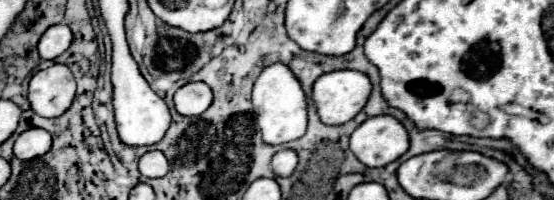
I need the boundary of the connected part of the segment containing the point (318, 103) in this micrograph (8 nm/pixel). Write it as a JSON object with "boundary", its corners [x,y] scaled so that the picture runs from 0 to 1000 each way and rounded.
{"boundary":[[[619,345],[579,375],[565,415],[561,495],[587,625],[619,625],[659,535],[666,475],[666,385],[648,355]]]}

